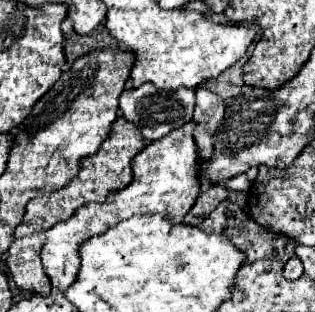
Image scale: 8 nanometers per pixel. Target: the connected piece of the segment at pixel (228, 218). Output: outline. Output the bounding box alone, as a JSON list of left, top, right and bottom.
[200,202,296,262]

